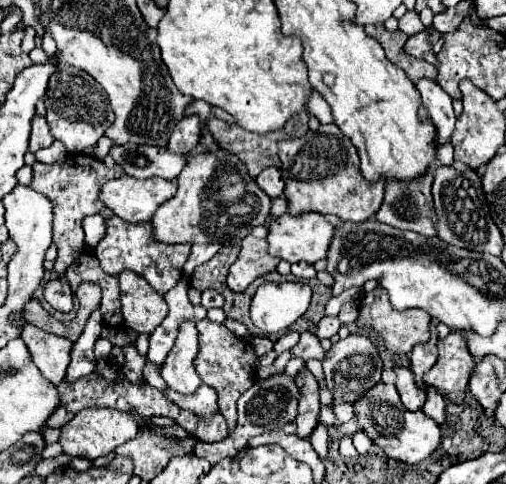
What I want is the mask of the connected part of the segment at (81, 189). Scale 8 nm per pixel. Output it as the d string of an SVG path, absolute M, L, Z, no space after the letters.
M70 153L62 163L52 163L52 165L44 165L44 163L34 163L32 165L32 183L28 187L34 189L42 189L44 195L52 201L54 205L54 231L52 231L52 243L58 247L58 257L54 263L54 269L59 274L56 280L52 280L44 285L45 300L52 305L52 309L62 311L62 313L70 313L73 308L73 293L70 285L65 278L65 271L70 263L74 263L82 249L84 249L84 231L82 231L82 219L86 215L94 215L100 213L100 187L110 181L120 177L124 171L118 169L118 165L114 165L112 169L106 167L100 159L86 155L86 153Z

